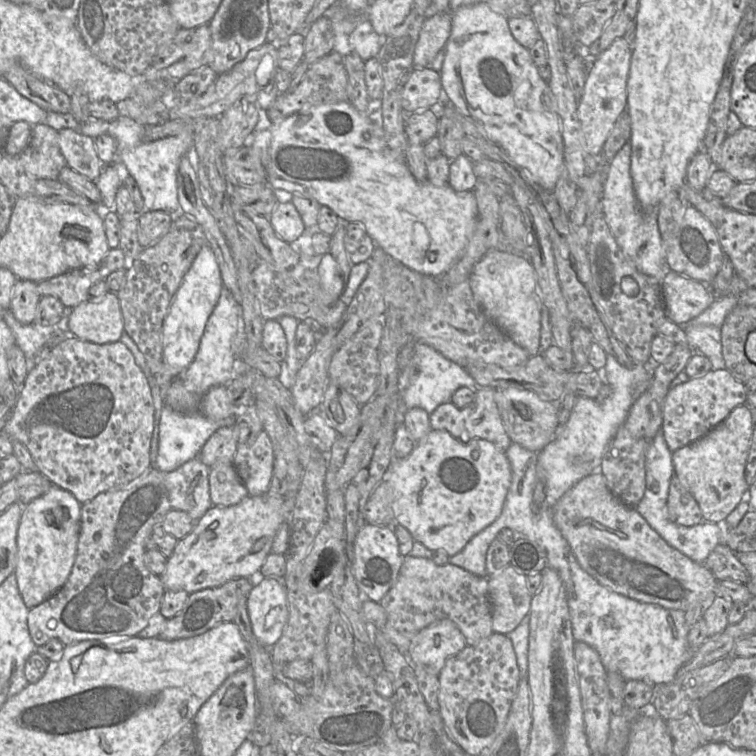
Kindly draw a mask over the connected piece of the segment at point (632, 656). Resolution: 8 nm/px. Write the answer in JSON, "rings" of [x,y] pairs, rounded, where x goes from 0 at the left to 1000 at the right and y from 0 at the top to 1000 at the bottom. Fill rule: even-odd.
{"rings":[[[747,712],[746,716],[751,724],[751,734],[739,742],[734,731],[724,728],[724,749],[738,757],[747,776],[761,848],[783,854],[791,862],[803,888],[816,889],[828,901],[849,899],[864,906],[890,901],[898,885],[918,865],[909,847],[911,831],[907,827],[906,810],[847,796],[795,774],[770,753]]]}

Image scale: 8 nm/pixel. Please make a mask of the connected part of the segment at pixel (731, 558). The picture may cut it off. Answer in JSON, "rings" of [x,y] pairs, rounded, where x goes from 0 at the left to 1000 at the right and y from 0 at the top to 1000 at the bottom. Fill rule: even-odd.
{"rings":[[[950,720],[931,746],[948,767],[974,769],[980,772],[988,772],[991,769],[988,753],[960,720]]]}

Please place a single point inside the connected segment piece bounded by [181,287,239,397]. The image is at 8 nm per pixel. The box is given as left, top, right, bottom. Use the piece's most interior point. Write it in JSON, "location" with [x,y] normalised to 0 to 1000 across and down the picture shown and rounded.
{"location":[282,481]}

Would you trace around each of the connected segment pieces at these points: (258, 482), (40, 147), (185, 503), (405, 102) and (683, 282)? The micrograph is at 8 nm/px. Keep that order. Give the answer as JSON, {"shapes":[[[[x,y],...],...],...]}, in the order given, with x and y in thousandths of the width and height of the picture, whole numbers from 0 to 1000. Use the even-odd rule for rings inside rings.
{"shapes":[[[[345,570],[333,587],[315,586],[307,614],[323,639],[328,655],[352,653],[362,615],[362,599],[354,574]]],[[[61,164],[42,167],[41,184],[24,212],[45,237],[77,238],[81,224],[89,220],[79,200],[77,175]]],[[[263,603],[217,627],[226,675],[243,676],[261,690],[282,669],[276,649],[276,618]]],[[[562,90],[546,93],[532,122],[532,143],[537,151],[569,144],[587,134],[579,95]]],[[[889,358],[873,377],[881,419],[899,431],[911,429],[947,396],[938,378]]]]}

